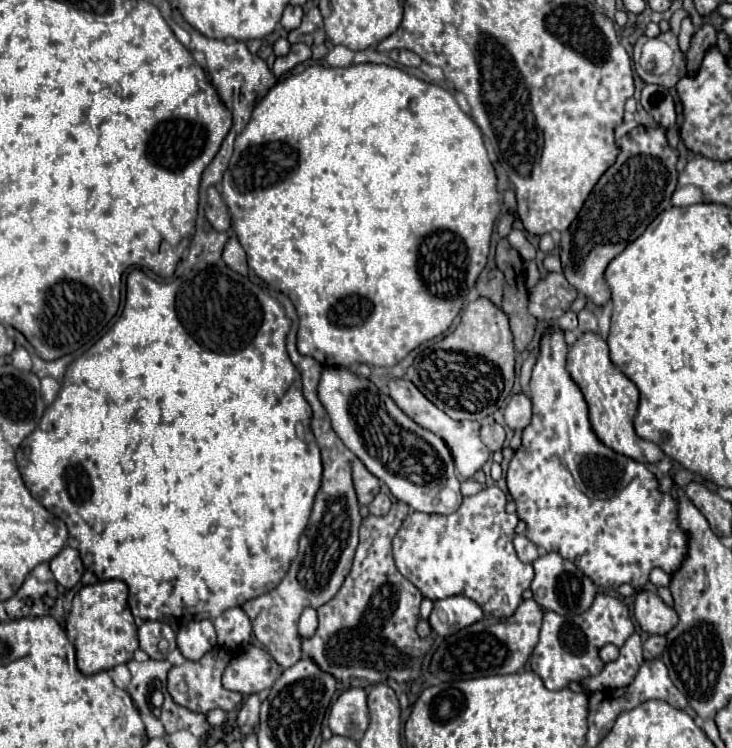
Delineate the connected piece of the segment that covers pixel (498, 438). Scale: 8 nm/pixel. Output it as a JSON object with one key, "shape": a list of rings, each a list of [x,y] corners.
{"shape":[[[492,424],[492,426],[484,426],[480,430],[480,436],[482,436],[482,442],[488,446],[488,450],[496,452],[496,450],[502,450],[506,432],[504,432],[504,428],[500,424]]]}

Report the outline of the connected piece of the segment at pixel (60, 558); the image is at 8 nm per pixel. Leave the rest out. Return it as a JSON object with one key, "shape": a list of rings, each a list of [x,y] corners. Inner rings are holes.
{"shape":[[[66,546],[58,556],[50,560],[50,570],[58,584],[62,584],[64,588],[74,588],[80,582],[80,576],[84,572],[78,550]]]}

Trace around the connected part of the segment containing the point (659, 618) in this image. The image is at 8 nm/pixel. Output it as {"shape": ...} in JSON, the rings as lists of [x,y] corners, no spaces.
{"shape":[[[640,590],[636,594],[634,616],[640,628],[648,634],[668,634],[668,630],[672,630],[678,622],[676,610],[664,604],[664,600],[650,590]]]}

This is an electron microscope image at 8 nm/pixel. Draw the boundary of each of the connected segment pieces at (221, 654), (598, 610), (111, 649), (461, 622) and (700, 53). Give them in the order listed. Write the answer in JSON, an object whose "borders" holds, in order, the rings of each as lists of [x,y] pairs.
{"borders":[[[[214,646],[198,662],[186,660],[182,666],[172,666],[168,672],[168,684],[166,684],[168,694],[172,696],[172,700],[178,706],[188,708],[190,712],[206,714],[208,710],[214,710],[214,708],[222,708],[224,712],[230,712],[230,710],[238,708],[242,704],[244,696],[240,692],[232,692],[222,686],[222,674],[232,658],[234,658],[232,650],[222,648],[222,646]]],[[[596,594],[592,606],[584,614],[560,616],[556,612],[544,612],[540,642],[530,656],[530,666],[548,690],[562,690],[568,682],[580,682],[588,676],[596,676],[604,668],[604,662],[598,656],[600,648],[606,644],[620,648],[632,632],[634,624],[630,620],[628,606],[614,596]]],[[[122,580],[82,586],[74,596],[65,631],[74,644],[77,667],[82,674],[96,674],[132,660],[132,654],[138,648],[138,636],[134,616],[128,610],[128,586]]],[[[450,596],[434,602],[434,610],[428,622],[436,634],[448,636],[454,634],[456,630],[462,630],[464,626],[482,620],[482,616],[484,612],[474,600],[466,596]]],[[[704,24],[702,28],[696,30],[694,38],[692,38],[692,44],[690,44],[690,50],[686,54],[688,58],[688,76],[694,76],[704,60],[704,54],[716,44],[716,30],[714,26],[710,24]]]]}

